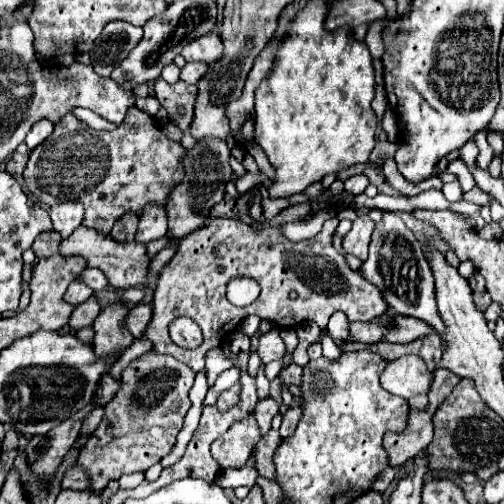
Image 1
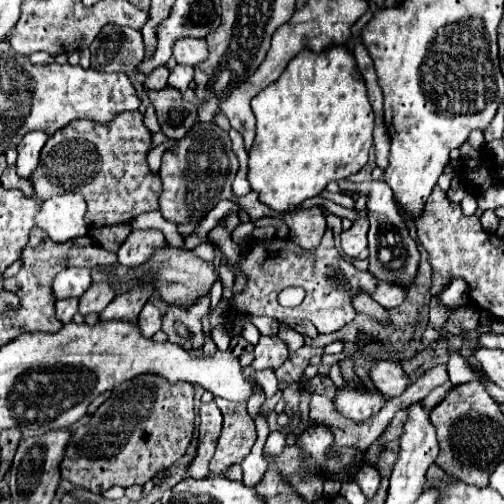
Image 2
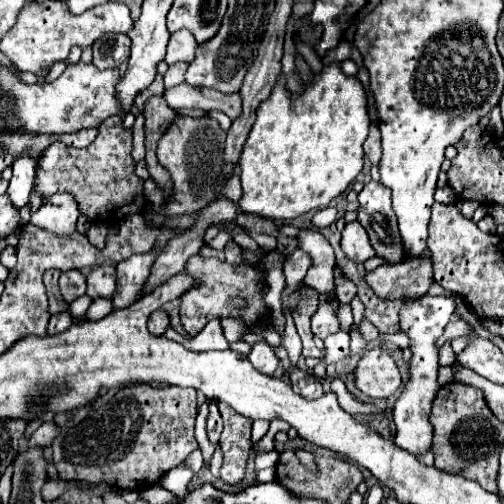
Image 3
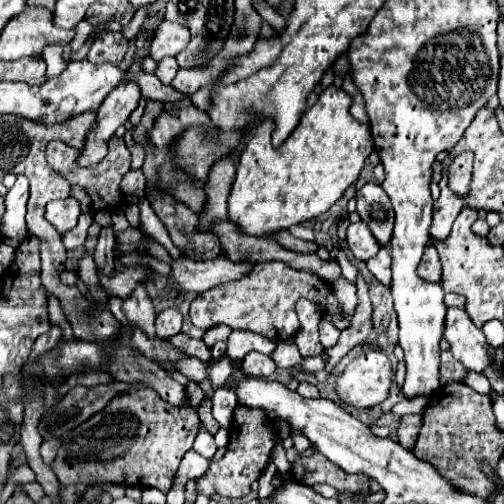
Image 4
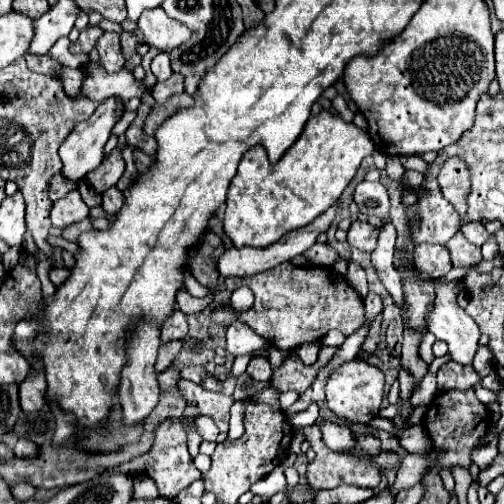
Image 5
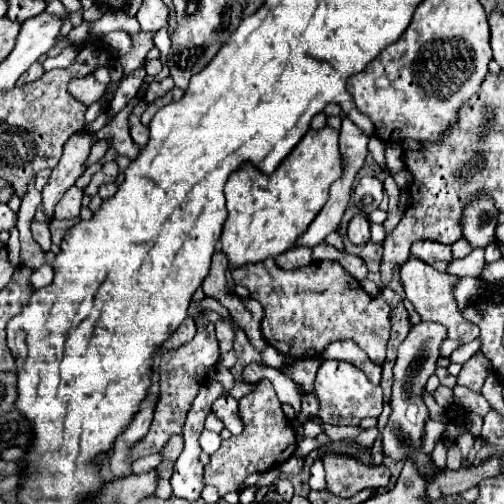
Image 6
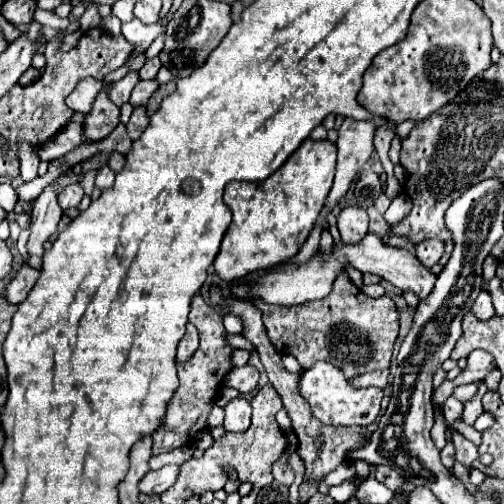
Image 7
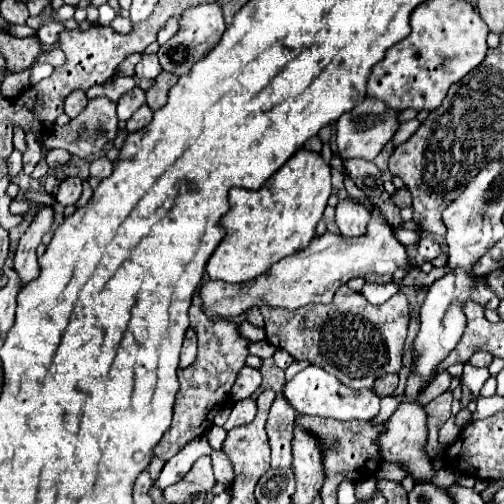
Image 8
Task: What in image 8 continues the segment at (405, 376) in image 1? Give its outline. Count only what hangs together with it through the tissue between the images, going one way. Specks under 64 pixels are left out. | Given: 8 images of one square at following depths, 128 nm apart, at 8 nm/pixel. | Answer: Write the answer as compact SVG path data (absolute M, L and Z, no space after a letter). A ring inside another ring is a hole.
M308 366L300 374L296 374L292 380L286 382L284 392L286 400L298 414L312 414L312 416L326 416L326 418L338 418L338 420L372 420L380 410L380 398L372 390L352 390L344 384L340 384L332 374L324 372L318 366Z

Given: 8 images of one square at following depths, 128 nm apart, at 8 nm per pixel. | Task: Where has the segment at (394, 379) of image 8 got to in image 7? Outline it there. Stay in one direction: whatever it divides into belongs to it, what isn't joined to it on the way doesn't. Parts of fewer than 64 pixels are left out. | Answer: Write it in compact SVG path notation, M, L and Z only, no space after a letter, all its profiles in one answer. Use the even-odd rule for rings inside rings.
M380 370L380 372L372 372L372 374L364 374L364 376L358 376L350 380L350 384L354 387L369 387L378 386L378 388L386 388L388 384L388 376L390 376L390 370Z

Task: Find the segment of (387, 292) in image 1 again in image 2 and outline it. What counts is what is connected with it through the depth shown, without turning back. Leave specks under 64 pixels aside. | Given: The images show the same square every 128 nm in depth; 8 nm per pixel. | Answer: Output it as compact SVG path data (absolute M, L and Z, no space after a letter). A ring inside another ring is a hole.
M384 180L360 182L352 190L358 192L360 196L366 194L366 208L368 208L368 222L370 222L370 230L368 230L370 272L374 276L378 276L380 280L410 286L412 280L416 278L416 272L418 272L420 252L408 232L404 218L398 214L398 206L392 198L392 190L388 188L388 184L384 184ZM448 348L448 354L450 354L450 360L448 360L448 374L450 374L450 382L452 382L454 386L464 384L464 382L478 380L478 372L476 372L466 360L462 360L460 354L452 352L450 348Z

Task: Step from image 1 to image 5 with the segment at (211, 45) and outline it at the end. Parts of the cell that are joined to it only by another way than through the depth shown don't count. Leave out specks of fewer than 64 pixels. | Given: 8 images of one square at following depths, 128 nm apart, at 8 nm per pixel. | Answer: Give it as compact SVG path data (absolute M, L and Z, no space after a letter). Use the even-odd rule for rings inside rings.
M162 8L144 10L138 18L138 28L144 32L146 44L156 46L162 52L170 52L172 48L184 44L190 38L190 30L178 20L166 16Z

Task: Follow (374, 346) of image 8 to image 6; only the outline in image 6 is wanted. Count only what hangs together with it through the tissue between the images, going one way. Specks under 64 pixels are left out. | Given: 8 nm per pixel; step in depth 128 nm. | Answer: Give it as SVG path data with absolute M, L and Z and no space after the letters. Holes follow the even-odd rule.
M274 260L250 264L250 298L258 300L266 312L262 320L262 332L266 342L284 356L312 358L312 356L320 356L336 340L354 340L358 348L364 350L374 364L384 364L386 360L386 344L388 344L390 326L392 326L390 306L382 296L378 298L368 296L362 290L360 282L352 278L346 272L346 268L342 268L342 264L336 260L312 262L296 270L282 270L274 264Z

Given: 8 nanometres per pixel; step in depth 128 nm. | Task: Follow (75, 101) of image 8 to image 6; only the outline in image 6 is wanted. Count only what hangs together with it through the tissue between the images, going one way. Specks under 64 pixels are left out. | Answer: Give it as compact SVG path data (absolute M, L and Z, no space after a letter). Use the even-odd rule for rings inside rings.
M86 76L86 78L72 80L70 86L68 86L68 90L70 90L70 94L72 94L78 102L82 102L84 106L90 106L90 104L98 102L98 100L104 96L106 86L100 84L94 76Z

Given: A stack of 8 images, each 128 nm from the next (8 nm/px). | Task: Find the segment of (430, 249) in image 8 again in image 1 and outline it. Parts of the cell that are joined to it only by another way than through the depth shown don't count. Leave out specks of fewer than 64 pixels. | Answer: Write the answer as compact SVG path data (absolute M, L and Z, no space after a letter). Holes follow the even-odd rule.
M208 218L206 224L180 240L176 256L160 272L158 288L154 292L154 316L144 334L154 342L154 350L160 354L170 354L176 360L188 364L194 372L204 368L204 354L212 346L220 346L222 338L232 334L248 314L268 318L276 326L296 326L300 322L312 320L326 330L328 318L334 312L344 312L350 322L368 322L376 316L386 314L390 308L384 304L380 290L364 280L360 272L354 272L342 254L332 246L332 234L338 226L338 218L326 220L324 228L310 240L290 242L282 236L278 226L252 230L252 226L230 218ZM232 278L252 278L260 286L260 296L248 308L238 308L228 302L226 286ZM296 290L298 298L290 300L288 292ZM188 316L198 322L204 334L202 346L196 350L186 350L170 340L168 324L178 318Z

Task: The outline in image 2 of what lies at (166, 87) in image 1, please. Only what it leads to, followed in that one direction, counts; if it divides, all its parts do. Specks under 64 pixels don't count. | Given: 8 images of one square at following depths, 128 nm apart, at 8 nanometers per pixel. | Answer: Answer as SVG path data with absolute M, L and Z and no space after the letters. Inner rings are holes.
M174 88L150 90L150 102L156 108L156 116L160 120L160 130L168 140L182 138L192 124L196 122L196 108L180 98L180 92Z

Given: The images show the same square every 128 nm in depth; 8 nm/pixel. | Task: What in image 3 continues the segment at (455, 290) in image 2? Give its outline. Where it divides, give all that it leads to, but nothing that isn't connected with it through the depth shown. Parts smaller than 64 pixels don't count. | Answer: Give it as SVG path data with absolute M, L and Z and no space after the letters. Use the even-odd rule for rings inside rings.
M424 294L420 298L408 298L404 300L400 308L400 330L410 338L410 378L406 382L404 392L394 404L394 424L396 424L396 438L394 442L408 450L414 456L420 456L430 450L432 446L432 426L428 420L432 400L436 398L436 392L440 390L438 384L438 338L444 332L444 326L450 322L450 316L454 312L454 298L438 298Z

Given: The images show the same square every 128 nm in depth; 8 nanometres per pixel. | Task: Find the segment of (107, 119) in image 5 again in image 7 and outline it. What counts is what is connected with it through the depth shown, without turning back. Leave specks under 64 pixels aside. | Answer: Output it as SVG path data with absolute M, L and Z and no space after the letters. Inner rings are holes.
M54 186L44 188L44 192L36 198L32 214L30 214L30 240L28 240L28 260L26 264L40 270L44 242L58 230L58 222L62 216L62 208L56 200Z

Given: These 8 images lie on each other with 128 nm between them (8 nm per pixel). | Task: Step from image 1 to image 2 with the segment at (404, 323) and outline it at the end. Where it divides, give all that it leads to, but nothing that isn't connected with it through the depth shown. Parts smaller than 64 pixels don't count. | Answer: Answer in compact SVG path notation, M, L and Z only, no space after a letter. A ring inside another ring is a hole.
M358 292L358 296L352 298L352 306L356 306L358 312L364 312L364 314L374 316L376 320L384 320L386 318L386 310L380 308L366 292Z

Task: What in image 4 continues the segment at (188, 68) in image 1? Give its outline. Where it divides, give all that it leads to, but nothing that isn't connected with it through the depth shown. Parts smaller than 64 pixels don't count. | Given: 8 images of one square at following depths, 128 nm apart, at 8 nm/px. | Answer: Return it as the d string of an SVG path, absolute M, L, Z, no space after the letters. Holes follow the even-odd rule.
M170 56L164 58L164 60L160 60L158 66L156 66L156 70L154 70L154 74L162 80L162 84L170 84L174 80L176 72L178 72L176 58L170 58Z

